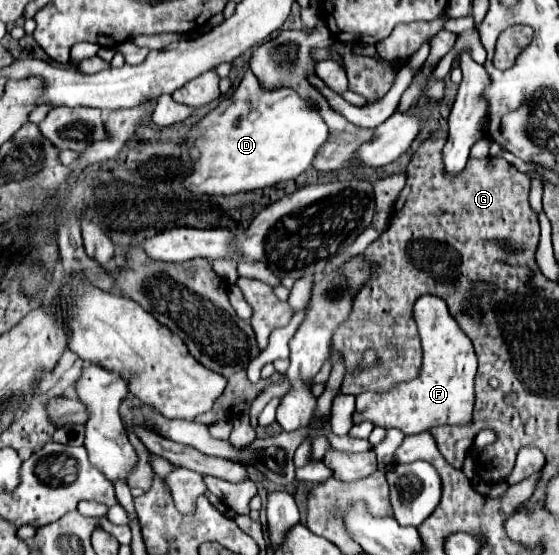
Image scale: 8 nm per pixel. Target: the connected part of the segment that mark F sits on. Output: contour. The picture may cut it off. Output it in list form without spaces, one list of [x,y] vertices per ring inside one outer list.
[[[423,295],[415,303],[415,321],[423,337],[423,375],[409,383],[401,383],[387,393],[357,395],[354,424],[371,421],[385,429],[399,429],[405,435],[429,431],[437,425],[465,425],[473,413],[473,379],[475,379],[475,351],[469,337],[463,335],[455,319],[449,315],[441,297]]]

